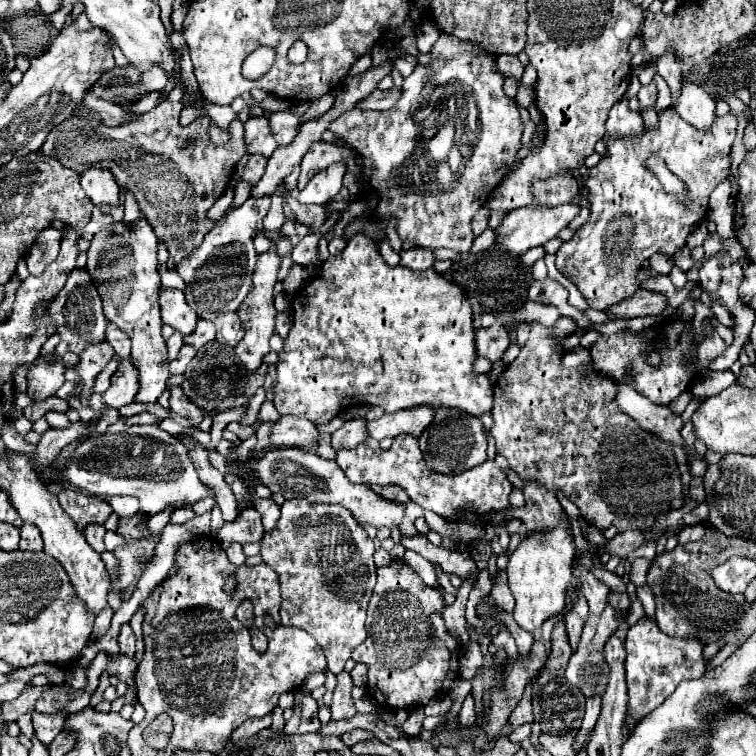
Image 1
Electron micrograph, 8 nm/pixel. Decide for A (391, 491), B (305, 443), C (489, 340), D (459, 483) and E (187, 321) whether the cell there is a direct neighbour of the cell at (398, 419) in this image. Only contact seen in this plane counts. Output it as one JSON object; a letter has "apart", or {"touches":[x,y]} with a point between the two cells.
{"A":"apart","B":"apart","C":"apart","D":{"touches":[407,433]},"E":"apart"}

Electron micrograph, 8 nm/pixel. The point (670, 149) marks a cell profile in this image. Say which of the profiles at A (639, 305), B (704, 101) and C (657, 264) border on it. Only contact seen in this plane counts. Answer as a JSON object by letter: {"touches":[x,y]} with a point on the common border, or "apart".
{"A":{"touches":[622,300]},"B":{"touches":[690,124]},"C":{"touches":[660,254]}}

